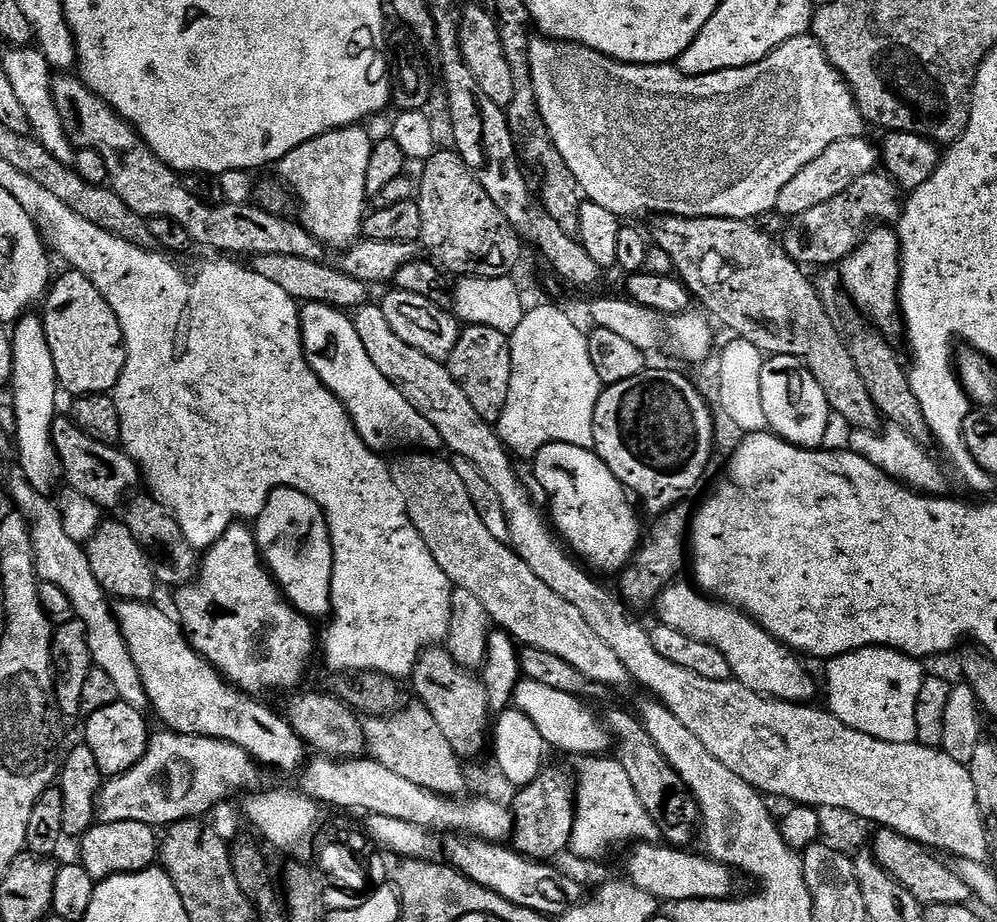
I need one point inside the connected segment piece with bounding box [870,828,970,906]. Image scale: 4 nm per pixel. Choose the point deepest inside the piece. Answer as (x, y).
(917, 869)

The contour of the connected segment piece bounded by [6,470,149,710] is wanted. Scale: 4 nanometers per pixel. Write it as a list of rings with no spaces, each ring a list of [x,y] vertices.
[[[18,470],[8,477],[6,491],[12,495],[15,511],[25,517],[28,527],[32,529],[32,549],[36,559],[36,575],[43,582],[54,582],[66,593],[66,598],[76,611],[76,619],[86,626],[86,642],[90,642],[90,654],[95,667],[106,670],[120,695],[119,703],[129,704],[144,710],[149,707],[148,695],[142,686],[142,678],[134,660],[130,658],[130,650],[122,638],[122,630],[114,615],[113,605],[106,599],[102,586],[98,586],[98,578],[94,578],[94,570],[90,570],[88,553],[78,542],[66,534],[66,526],[62,526],[60,509],[55,503],[48,501],[45,493],[34,490],[30,482]]]

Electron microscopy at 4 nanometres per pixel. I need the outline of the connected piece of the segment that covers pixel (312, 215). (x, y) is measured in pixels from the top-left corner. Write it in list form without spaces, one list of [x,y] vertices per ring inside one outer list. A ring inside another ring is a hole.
[[[363,127],[336,128],[332,132],[322,134],[310,142],[302,142],[290,154],[281,158],[278,165],[279,179],[290,189],[291,195],[300,199],[299,223],[310,233],[316,241],[329,249],[341,248],[347,250],[361,239],[364,230],[366,211],[364,207],[370,204],[370,197],[366,190],[366,174],[372,157],[373,137],[363,132]]]

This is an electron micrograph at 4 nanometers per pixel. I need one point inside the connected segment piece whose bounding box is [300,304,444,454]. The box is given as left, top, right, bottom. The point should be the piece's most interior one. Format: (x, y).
(385, 420)

